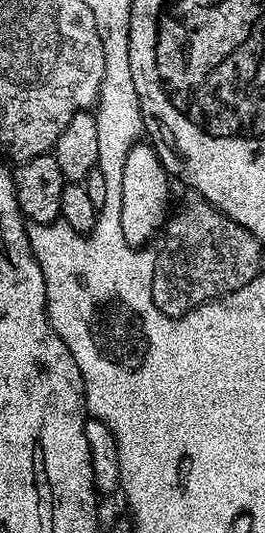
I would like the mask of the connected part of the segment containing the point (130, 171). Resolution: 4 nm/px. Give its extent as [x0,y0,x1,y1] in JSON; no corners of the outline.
[120,141,171,249]

